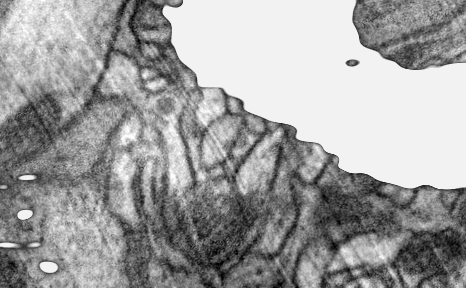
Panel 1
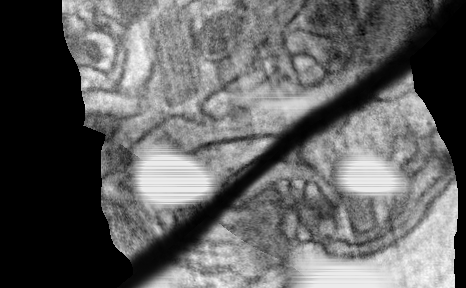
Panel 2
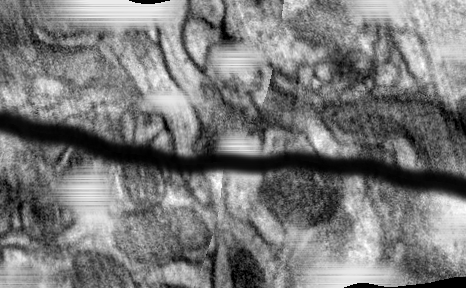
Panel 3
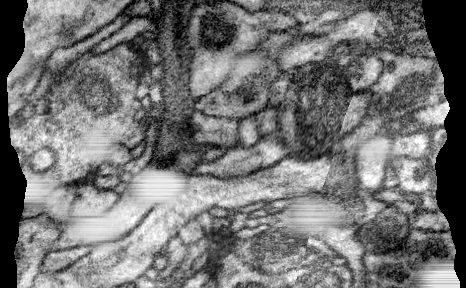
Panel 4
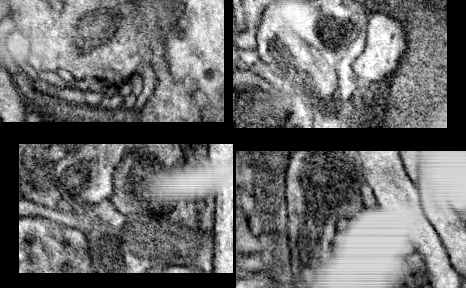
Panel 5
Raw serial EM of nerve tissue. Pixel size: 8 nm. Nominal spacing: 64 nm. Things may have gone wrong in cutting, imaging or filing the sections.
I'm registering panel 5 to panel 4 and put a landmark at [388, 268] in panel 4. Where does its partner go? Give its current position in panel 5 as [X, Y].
[70, 253]

